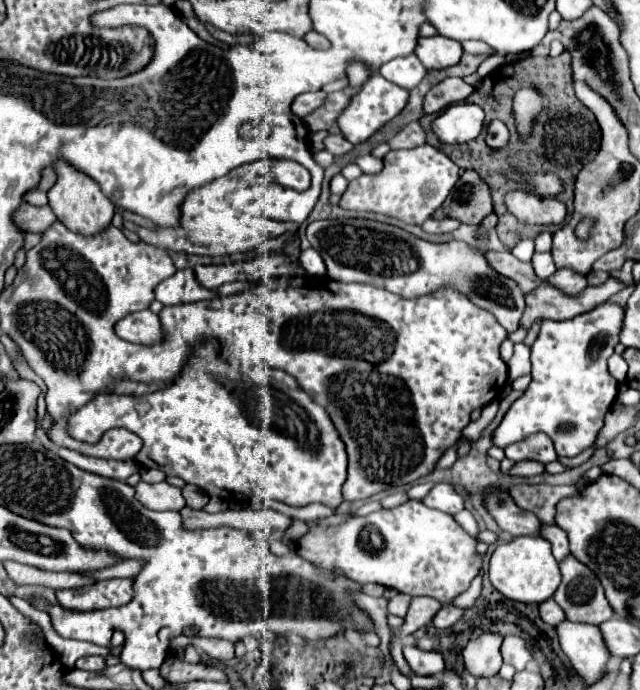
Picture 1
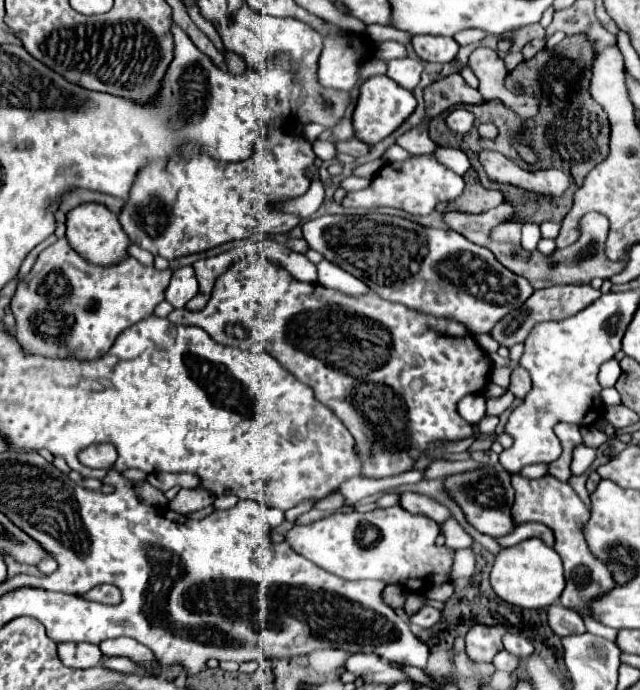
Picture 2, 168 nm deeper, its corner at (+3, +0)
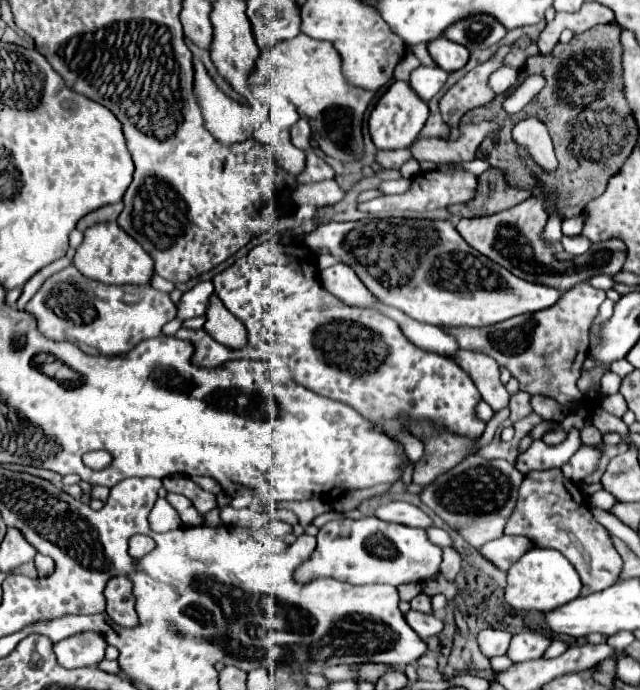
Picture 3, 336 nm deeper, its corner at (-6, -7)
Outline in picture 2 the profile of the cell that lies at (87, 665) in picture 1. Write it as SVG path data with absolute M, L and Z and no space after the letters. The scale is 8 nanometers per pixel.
M63 642L57 644L57 656L69 668L90 668L102 660L98 645L87 642Z

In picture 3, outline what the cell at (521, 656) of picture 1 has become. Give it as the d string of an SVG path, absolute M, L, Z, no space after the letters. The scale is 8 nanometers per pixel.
M524 631L512 637L510 641L510 649L508 649L508 657L514 663L522 663L522 661L530 661L530 659L540 659L542 653L548 649L550 639L542 637L540 633L534 631Z

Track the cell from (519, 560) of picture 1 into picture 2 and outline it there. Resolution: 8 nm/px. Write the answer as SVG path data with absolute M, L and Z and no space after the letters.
M529 538L511 548L503 548L491 570L491 586L495 594L519 608L547 608L555 604L565 588L563 564L553 548L539 538Z

